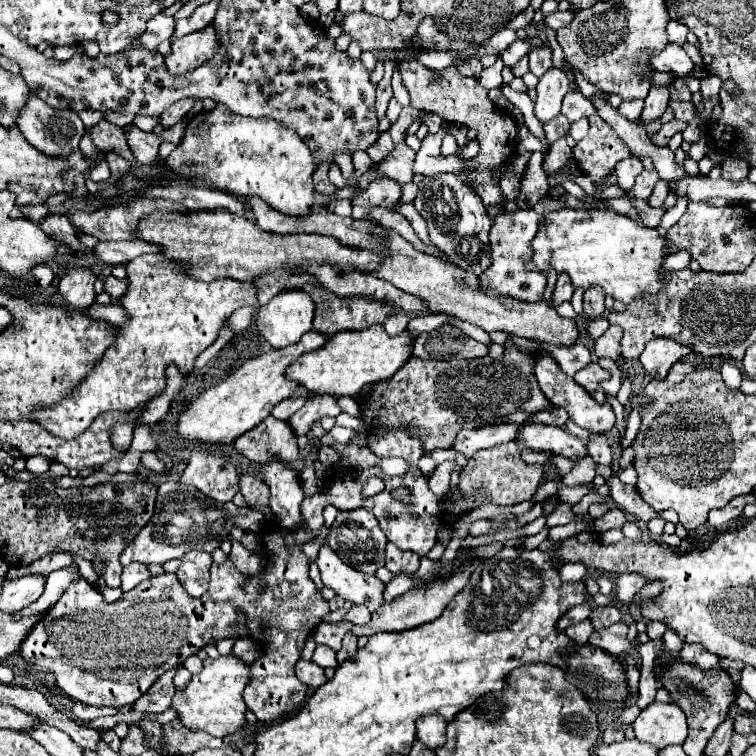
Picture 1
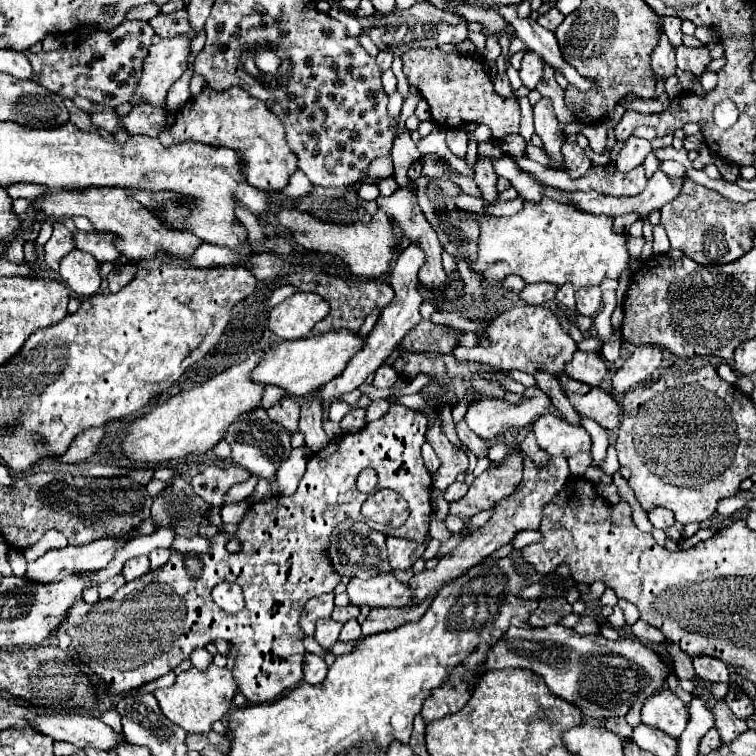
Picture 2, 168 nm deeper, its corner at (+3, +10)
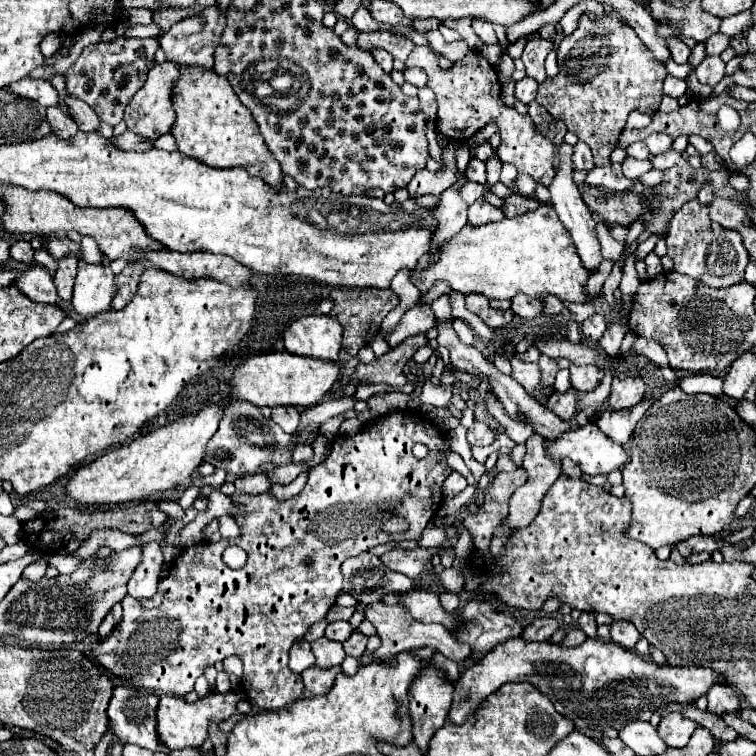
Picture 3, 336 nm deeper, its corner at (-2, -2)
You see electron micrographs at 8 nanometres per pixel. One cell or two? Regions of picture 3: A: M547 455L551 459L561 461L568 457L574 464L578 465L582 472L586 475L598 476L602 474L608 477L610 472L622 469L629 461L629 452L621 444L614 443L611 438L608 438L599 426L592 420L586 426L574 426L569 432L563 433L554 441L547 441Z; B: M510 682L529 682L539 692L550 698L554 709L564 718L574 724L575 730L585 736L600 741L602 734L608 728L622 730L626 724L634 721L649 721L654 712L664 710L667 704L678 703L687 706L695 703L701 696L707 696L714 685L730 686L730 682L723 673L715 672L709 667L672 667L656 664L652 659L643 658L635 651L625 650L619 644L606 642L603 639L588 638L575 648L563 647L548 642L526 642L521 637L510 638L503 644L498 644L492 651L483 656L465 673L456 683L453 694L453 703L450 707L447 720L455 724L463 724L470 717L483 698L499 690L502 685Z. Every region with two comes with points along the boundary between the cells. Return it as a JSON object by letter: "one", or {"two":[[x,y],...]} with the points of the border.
{"A":"one","B":"one"}

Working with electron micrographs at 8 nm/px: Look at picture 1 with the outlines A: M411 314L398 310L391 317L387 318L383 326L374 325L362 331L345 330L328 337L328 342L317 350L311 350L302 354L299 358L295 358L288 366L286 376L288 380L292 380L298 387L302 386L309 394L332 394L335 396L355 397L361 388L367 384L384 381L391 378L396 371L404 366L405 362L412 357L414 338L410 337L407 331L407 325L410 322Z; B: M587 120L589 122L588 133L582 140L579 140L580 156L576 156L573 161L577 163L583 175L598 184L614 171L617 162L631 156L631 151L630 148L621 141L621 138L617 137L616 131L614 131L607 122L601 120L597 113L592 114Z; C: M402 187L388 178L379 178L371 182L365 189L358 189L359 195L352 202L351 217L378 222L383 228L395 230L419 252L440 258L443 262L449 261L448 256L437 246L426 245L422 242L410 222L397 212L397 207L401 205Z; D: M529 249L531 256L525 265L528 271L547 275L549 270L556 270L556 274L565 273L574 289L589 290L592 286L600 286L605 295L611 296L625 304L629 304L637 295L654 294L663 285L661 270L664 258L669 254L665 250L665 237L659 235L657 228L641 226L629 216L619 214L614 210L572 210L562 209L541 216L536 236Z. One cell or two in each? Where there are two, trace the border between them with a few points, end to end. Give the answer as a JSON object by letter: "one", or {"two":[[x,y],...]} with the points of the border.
{"A":{"two":[[383,326],[390,335],[397,335],[406,331]]},"B":"one","C":{"two":[[396,211],[382,205],[377,205],[369,212],[368,218]]},"D":"one"}

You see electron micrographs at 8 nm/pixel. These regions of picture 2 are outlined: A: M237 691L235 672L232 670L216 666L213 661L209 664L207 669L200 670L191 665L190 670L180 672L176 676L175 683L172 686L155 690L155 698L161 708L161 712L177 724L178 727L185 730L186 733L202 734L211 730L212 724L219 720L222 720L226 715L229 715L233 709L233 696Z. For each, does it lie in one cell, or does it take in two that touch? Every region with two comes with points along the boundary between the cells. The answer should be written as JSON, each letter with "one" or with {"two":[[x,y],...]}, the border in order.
{"A":"one"}

